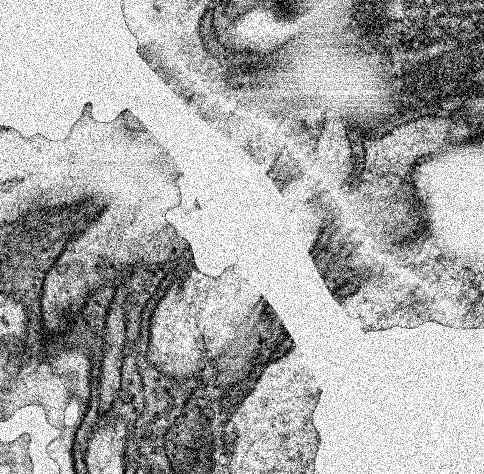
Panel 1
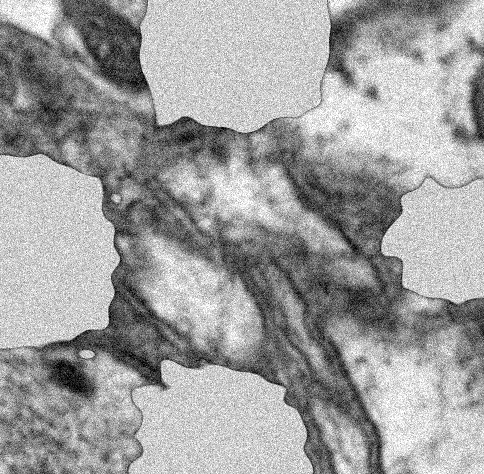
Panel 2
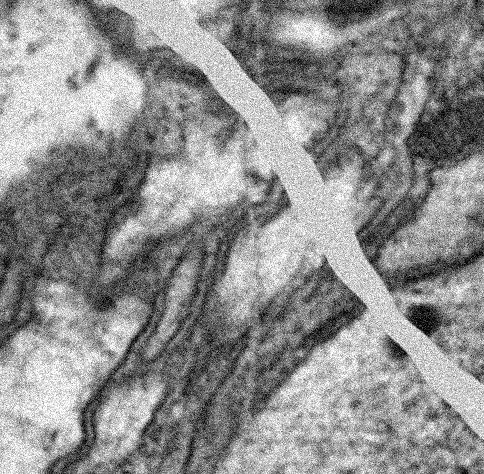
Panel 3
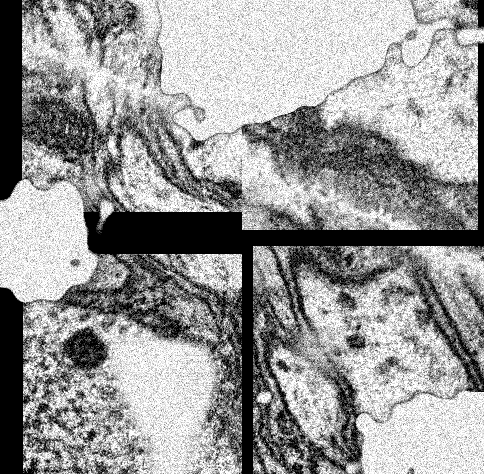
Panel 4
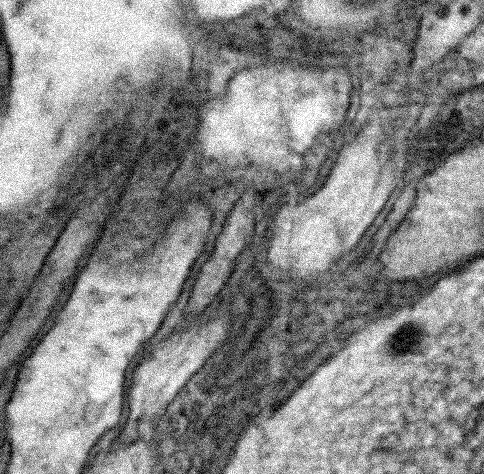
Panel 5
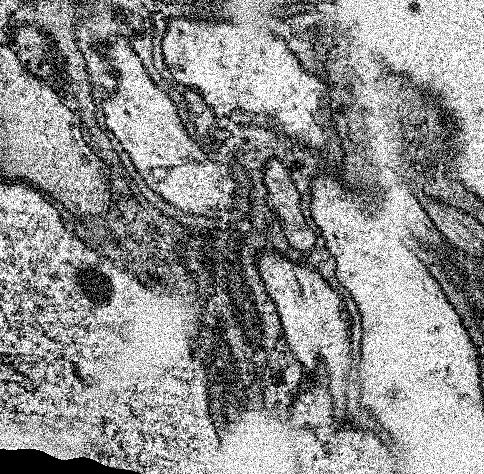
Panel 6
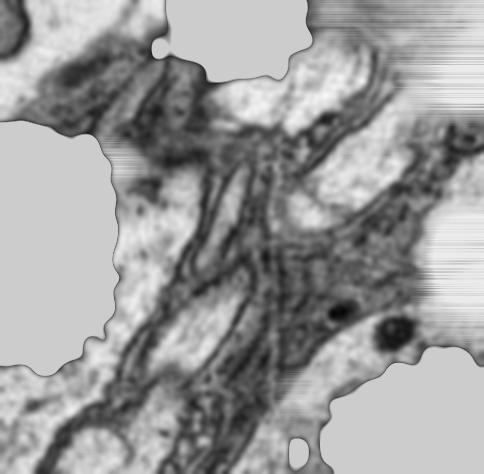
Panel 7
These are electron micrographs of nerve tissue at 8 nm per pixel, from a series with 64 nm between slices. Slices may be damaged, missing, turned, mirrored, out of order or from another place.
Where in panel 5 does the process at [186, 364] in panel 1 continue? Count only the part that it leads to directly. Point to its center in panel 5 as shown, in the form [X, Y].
[306, 239]

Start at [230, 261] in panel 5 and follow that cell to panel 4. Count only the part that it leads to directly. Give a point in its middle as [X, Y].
[273, 282]

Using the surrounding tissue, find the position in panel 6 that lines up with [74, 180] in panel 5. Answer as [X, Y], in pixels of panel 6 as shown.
[422, 177]

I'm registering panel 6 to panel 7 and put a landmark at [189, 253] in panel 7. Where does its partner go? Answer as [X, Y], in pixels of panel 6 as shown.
[318, 229]

